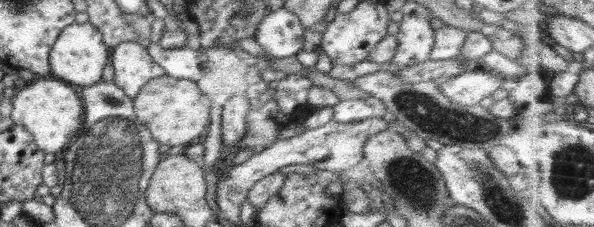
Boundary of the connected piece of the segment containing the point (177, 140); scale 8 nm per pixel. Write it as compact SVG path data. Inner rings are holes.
M159 76L150 79L133 98L133 107L138 117L159 144L188 146L192 140L204 134L209 126L211 100L199 89L192 78L177 79L173 76Z

